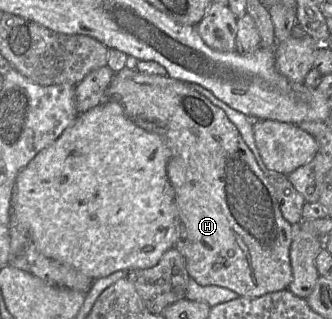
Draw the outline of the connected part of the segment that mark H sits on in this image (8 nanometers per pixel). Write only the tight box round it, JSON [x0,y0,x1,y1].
[106,67,292,297]

